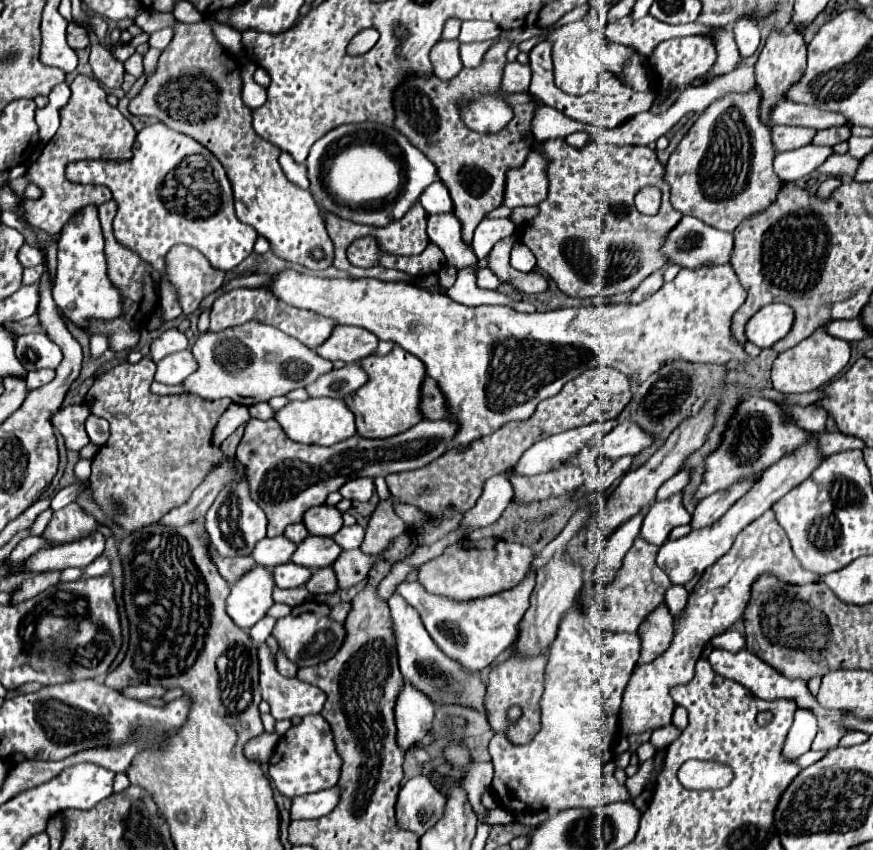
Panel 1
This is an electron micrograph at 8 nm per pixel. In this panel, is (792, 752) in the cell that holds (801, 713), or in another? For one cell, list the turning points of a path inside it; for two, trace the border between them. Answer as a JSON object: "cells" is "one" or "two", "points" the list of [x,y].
{"cells":"one","points":[[801,733]]}

